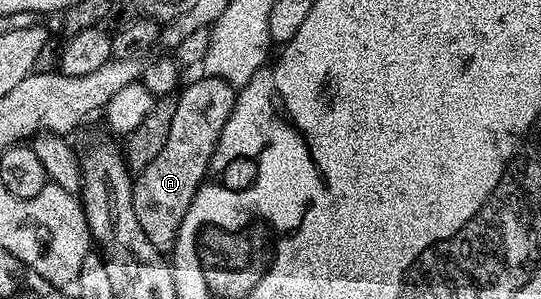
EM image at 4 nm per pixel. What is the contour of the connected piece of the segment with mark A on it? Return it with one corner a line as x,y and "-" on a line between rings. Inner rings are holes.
207,74
201,77
201,80
188,85
185,83
179,89
174,122
170,122
166,146
162,146
158,156
150,162
150,166
146,166
144,172
135,177
132,185
132,201
138,226
142,226
146,238
150,238
150,242
154,242
162,254
171,253
182,218
194,194
205,183
207,176
204,175
209,175
212,155
216,152
222,130
236,105
237,89
222,78

